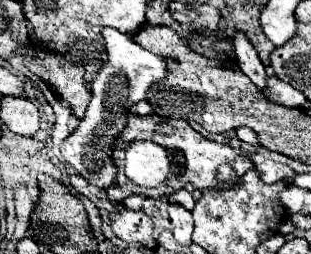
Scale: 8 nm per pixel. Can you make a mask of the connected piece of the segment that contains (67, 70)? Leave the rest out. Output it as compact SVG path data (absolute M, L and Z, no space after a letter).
M29 49L27 55L25 55L25 65L37 75L41 77L43 81L47 81L51 85L51 89L65 101L69 103L69 107L73 109L73 113L77 117L83 117L85 113L85 107L89 105L89 97L91 97L91 91L89 87L85 85L85 79L83 79L83 67L79 65L73 65L73 63L67 63L63 57L57 57L57 55L43 55L39 49Z

